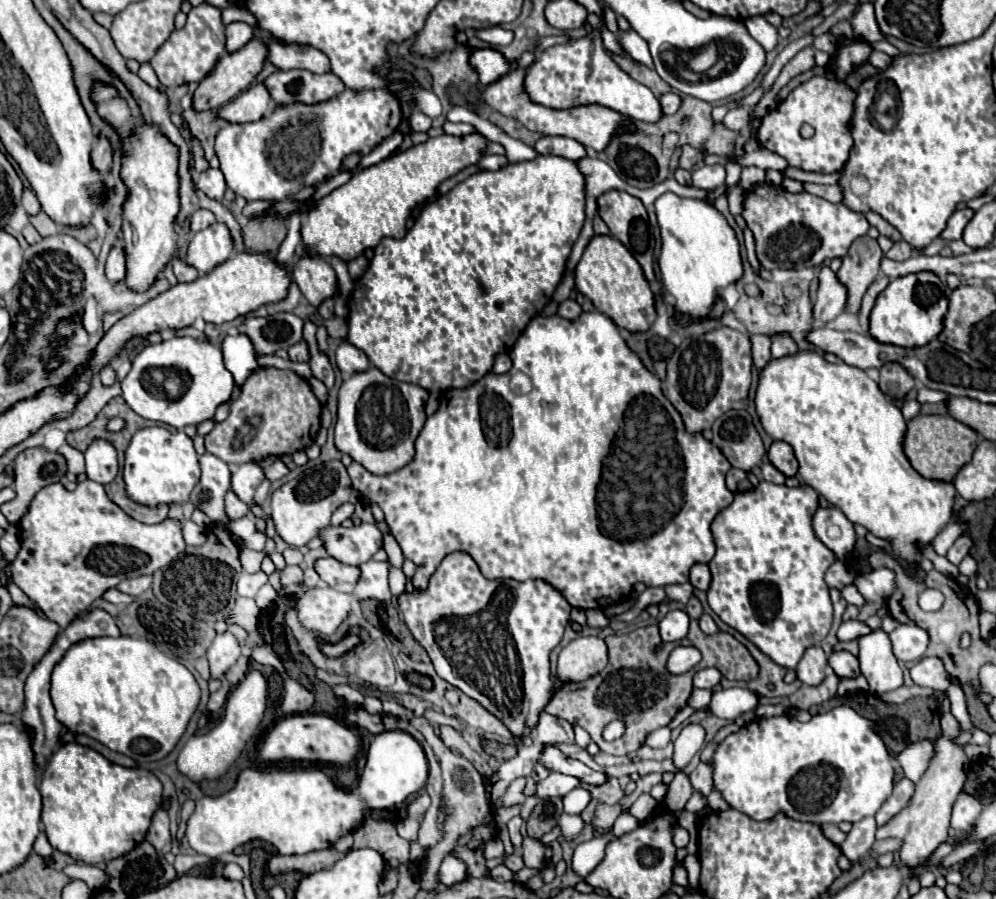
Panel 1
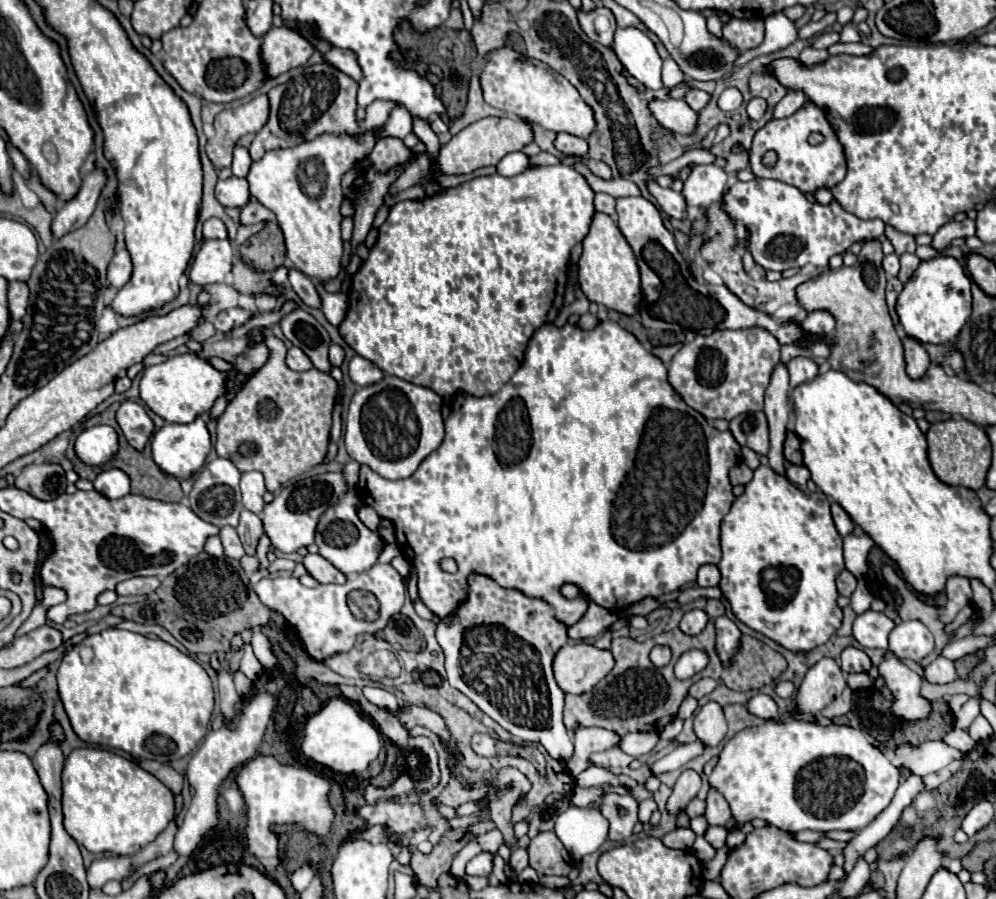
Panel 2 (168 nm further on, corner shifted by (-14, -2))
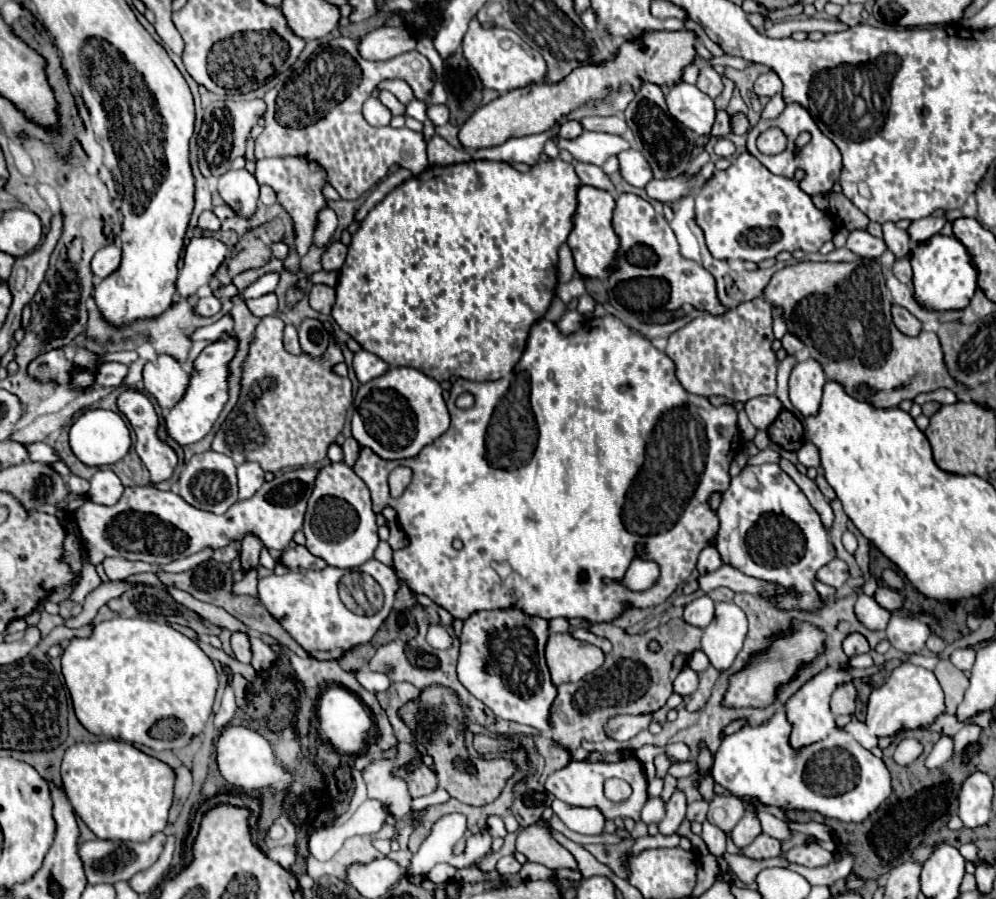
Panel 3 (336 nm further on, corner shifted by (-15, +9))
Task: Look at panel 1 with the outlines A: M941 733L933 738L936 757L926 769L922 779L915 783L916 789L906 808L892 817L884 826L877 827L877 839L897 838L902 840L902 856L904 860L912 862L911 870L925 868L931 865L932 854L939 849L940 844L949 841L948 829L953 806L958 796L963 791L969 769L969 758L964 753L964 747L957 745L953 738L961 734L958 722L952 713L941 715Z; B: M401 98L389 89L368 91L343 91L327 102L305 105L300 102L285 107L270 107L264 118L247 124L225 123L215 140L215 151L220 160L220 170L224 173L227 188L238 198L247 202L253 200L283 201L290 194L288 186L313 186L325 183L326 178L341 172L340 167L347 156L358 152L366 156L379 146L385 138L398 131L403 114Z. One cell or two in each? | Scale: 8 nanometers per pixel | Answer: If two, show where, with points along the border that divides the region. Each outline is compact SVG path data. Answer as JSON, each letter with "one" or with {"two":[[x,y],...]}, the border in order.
{"A":"one","B":"one"}

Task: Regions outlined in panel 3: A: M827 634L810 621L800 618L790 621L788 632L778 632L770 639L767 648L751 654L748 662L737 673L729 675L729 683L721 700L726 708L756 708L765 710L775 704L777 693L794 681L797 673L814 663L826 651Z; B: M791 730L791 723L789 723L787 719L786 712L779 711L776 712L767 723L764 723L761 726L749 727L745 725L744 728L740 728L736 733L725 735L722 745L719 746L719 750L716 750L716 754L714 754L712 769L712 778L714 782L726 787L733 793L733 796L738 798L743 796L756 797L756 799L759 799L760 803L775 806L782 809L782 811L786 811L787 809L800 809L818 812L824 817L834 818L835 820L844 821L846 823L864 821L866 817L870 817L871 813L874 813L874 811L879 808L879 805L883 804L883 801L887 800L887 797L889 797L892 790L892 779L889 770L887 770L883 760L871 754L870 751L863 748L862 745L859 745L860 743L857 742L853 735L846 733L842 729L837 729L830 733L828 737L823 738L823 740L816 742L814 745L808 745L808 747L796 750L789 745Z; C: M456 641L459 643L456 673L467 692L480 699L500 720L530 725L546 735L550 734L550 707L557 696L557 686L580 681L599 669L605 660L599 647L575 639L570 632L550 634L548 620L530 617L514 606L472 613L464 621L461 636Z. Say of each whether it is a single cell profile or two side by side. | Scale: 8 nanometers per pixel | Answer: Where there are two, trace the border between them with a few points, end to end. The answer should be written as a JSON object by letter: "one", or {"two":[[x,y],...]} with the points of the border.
{"A":"one","B":"one","C":{"two":[[549,633],[544,644],[544,661],[548,668],[550,681],[556,688]]}}

